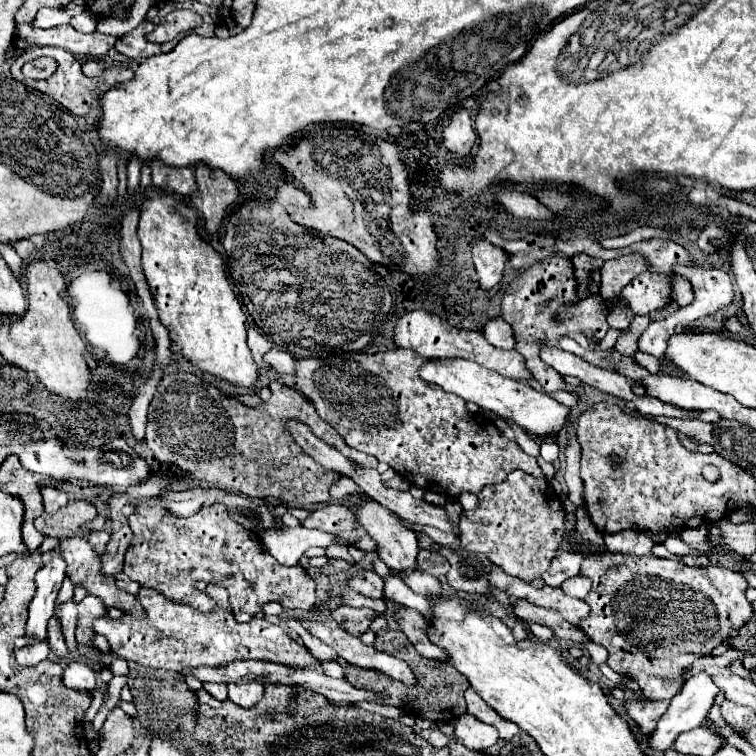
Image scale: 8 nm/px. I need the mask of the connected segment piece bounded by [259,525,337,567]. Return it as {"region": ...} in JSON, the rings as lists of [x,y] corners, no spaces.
{"region":[[[269,527],[259,533],[259,541],[263,541],[263,551],[273,555],[281,565],[297,565],[301,559],[301,553],[309,547],[327,547],[331,543],[337,543],[337,539],[329,533],[317,531],[317,529],[305,529],[305,527]]]}

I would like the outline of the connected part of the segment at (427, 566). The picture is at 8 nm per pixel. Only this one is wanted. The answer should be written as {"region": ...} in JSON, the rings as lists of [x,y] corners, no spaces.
{"region":[[[421,549],[419,557],[417,557],[417,571],[429,573],[429,575],[435,575],[435,577],[443,577],[449,571],[449,563],[443,555]]]}

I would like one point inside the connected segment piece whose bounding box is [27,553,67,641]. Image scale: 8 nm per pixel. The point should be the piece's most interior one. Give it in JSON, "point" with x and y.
{"point":[49,578]}

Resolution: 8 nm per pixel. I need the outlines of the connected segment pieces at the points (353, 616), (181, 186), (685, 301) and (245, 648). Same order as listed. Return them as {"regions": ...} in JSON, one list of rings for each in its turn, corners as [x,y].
{"regions":[[[[333,607],[331,609],[331,617],[353,637],[361,637],[361,633],[365,633],[369,629],[371,619],[377,613],[371,609],[353,609],[353,607]]],[[[151,159],[151,177],[157,189],[165,189],[167,193],[181,193],[191,197],[197,191],[195,173],[191,167],[171,167],[165,165],[161,159]]],[[[681,275],[673,277],[673,301],[679,303],[679,307],[685,307],[693,301],[693,289],[691,283],[687,279],[683,279]]],[[[197,583],[199,591],[207,593],[217,609],[211,613],[195,611],[191,605],[175,603],[159,595],[159,591],[151,587],[141,587],[137,599],[143,607],[143,617],[123,615],[121,619],[99,617],[93,623],[93,631],[97,635],[107,637],[111,643],[111,653],[121,659],[135,661],[147,667],[165,667],[173,671],[183,671],[189,667],[221,667],[231,661],[247,661],[261,659],[273,663],[297,663],[297,665],[315,665],[319,663],[311,653],[305,651],[299,643],[295,643],[281,625],[271,625],[265,619],[251,619],[249,623],[239,623],[233,617],[229,607],[229,595],[223,587],[213,583]]]]}

